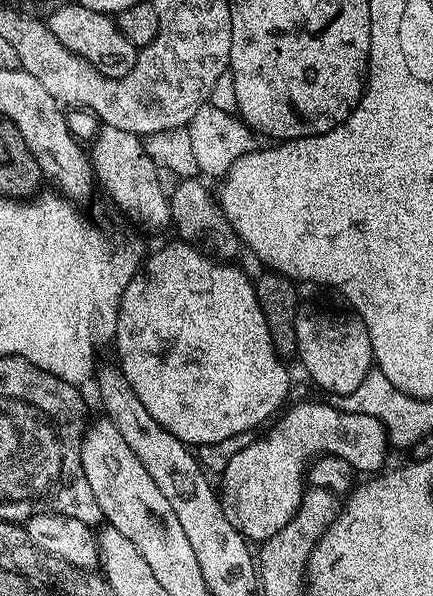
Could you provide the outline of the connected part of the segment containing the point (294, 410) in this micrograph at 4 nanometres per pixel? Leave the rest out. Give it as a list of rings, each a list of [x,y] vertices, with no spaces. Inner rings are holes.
[[[292,404],[247,448],[228,461],[221,473],[219,497],[231,526],[251,542],[262,542],[282,530],[301,506],[310,464],[323,456],[347,460],[356,473],[375,474],[385,465],[389,439],[381,421],[363,413],[349,413],[335,404]]]

